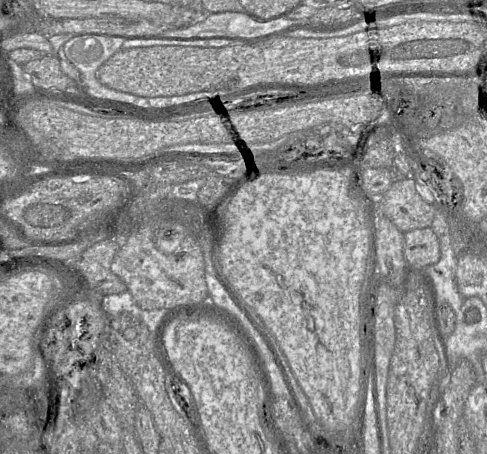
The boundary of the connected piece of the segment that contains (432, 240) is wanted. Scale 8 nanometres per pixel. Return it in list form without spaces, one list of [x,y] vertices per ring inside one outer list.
[[[426,227],[405,232],[404,257],[412,274],[418,274],[425,270],[426,266],[437,263],[440,258],[440,245],[434,231],[430,227]]]

